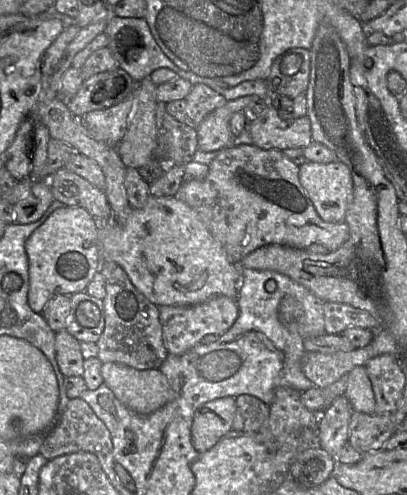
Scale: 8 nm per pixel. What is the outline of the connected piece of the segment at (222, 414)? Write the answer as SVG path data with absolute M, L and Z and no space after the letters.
M227 396L206 402L195 411L191 440L199 453L210 450L232 430L235 410L235 398Z

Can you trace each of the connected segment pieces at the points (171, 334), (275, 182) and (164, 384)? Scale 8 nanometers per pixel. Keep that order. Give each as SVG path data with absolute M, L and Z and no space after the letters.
M215 296L197 305L158 306L163 341L169 353L180 355L201 343L208 334L222 335L235 323L239 308L236 298Z
M250 142L220 150L208 164L205 178L183 181L174 197L195 211L235 265L264 245L306 249L311 244L321 244L334 251L350 235L344 221L330 223L320 218L299 181L297 164L280 150L261 149Z
M106 362L101 366L101 374L116 398L138 414L151 414L175 397L166 376L159 369L139 370Z

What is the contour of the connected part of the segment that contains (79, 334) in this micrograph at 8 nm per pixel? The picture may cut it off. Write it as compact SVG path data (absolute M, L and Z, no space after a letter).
M85 291L72 294L70 299L71 316L66 330L79 342L96 343L105 326L103 301Z

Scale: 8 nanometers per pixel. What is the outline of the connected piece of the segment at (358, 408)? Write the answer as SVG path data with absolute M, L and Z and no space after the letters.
M356 366L348 374L347 388L344 392L356 412L373 414L375 396L365 366Z

